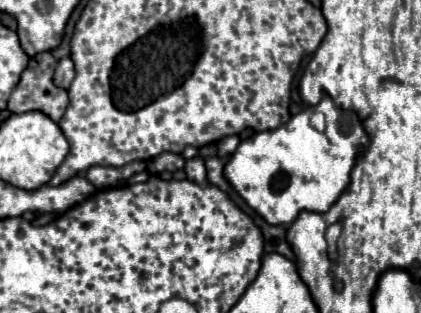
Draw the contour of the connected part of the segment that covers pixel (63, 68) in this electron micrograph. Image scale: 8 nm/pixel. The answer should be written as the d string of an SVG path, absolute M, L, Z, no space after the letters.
M64 57L64 59L60 59L60 61L58 61L58 65L56 65L54 83L56 83L60 89L68 91L68 89L70 89L72 79L74 79L74 63L72 63L72 59L70 59L70 57Z

